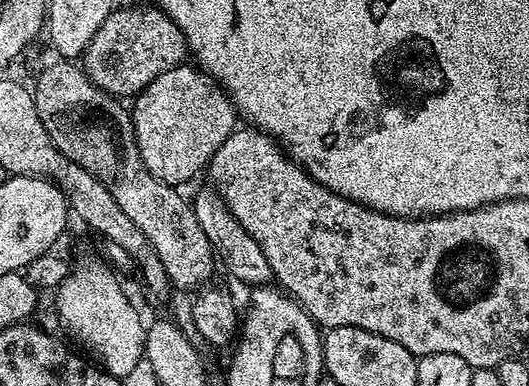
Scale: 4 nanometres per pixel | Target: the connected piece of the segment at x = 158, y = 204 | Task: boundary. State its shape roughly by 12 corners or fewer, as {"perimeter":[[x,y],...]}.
{"perimeter":[[75,61],[31,91],[50,140],[138,224],[173,287],[214,251],[192,203],[142,164],[132,116]]}

